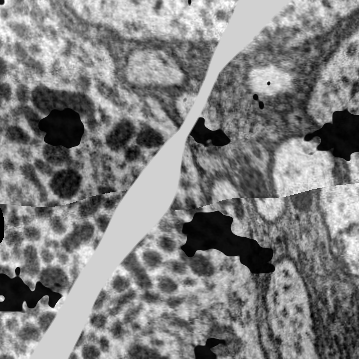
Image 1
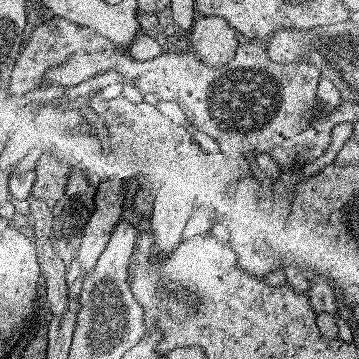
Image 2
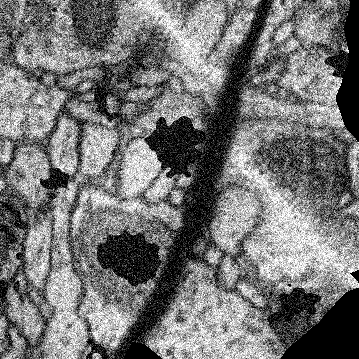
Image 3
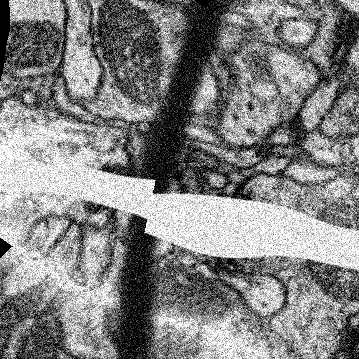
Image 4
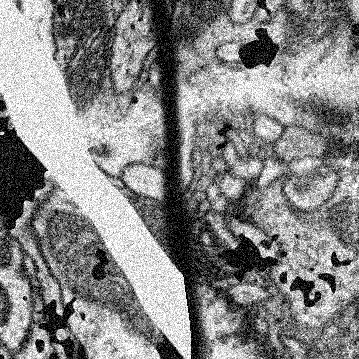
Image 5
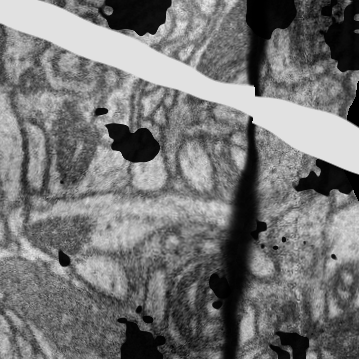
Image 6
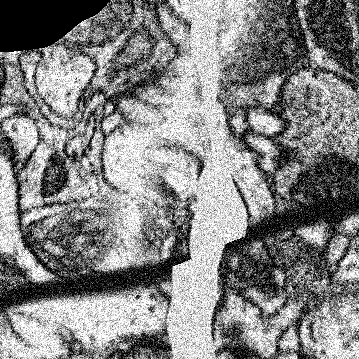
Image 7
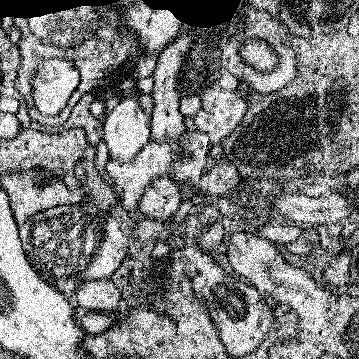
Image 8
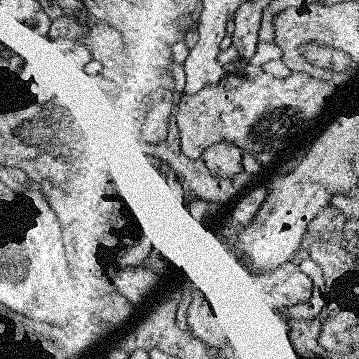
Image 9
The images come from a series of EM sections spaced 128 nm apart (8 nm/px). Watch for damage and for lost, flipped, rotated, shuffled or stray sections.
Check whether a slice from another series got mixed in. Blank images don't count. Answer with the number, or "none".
1

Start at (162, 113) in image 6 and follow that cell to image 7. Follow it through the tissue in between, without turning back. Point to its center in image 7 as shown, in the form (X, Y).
(131, 107)

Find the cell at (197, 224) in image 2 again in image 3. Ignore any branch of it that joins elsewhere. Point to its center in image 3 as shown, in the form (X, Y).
(162, 187)

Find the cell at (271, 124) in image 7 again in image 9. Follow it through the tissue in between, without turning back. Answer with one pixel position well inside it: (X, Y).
(276, 68)

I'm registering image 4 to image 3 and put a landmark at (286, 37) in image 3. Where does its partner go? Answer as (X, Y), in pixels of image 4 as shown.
(324, 99)

